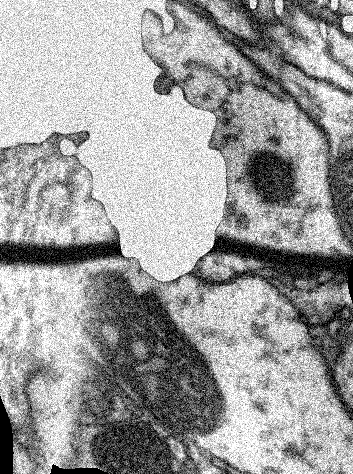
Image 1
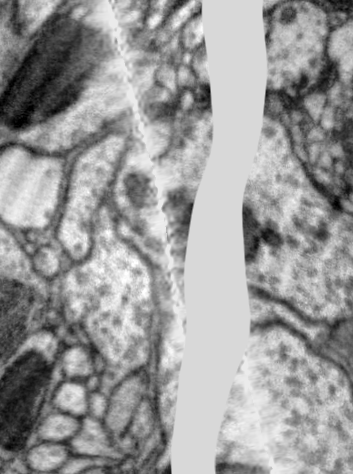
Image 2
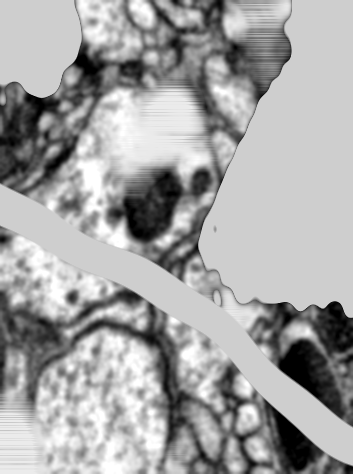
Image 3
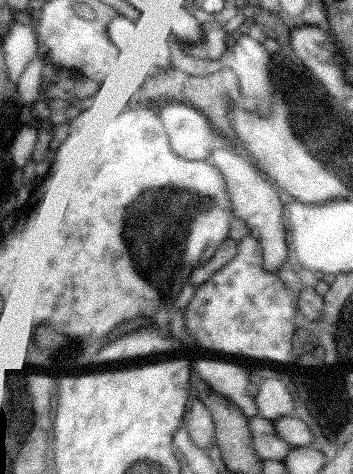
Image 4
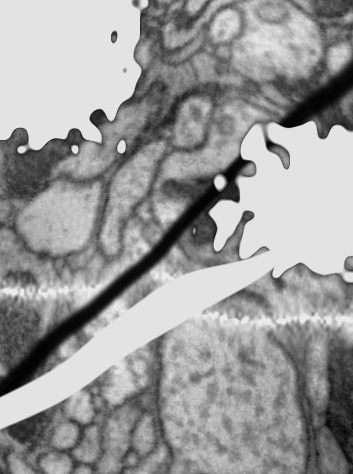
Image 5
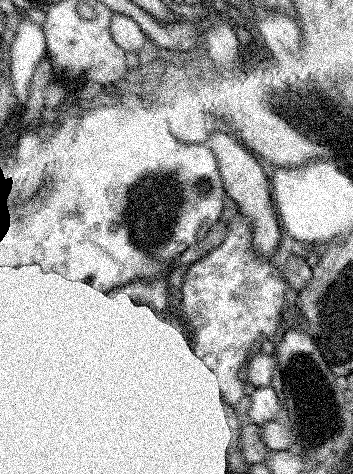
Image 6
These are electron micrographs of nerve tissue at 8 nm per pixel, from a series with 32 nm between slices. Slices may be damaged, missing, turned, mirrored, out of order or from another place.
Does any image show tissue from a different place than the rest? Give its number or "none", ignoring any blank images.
1

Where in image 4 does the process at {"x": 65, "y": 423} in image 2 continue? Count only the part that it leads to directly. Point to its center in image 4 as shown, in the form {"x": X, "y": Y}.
{"x": 295, "y": 432}

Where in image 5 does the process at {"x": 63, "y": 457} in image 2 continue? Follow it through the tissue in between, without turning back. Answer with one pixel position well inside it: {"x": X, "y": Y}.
{"x": 55, "y": 467}

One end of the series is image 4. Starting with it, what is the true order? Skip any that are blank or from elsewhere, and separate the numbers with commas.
4, 5, 6, 3, 2

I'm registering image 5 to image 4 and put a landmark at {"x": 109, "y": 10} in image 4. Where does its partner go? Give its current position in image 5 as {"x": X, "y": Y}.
{"x": 238, "y": 4}

